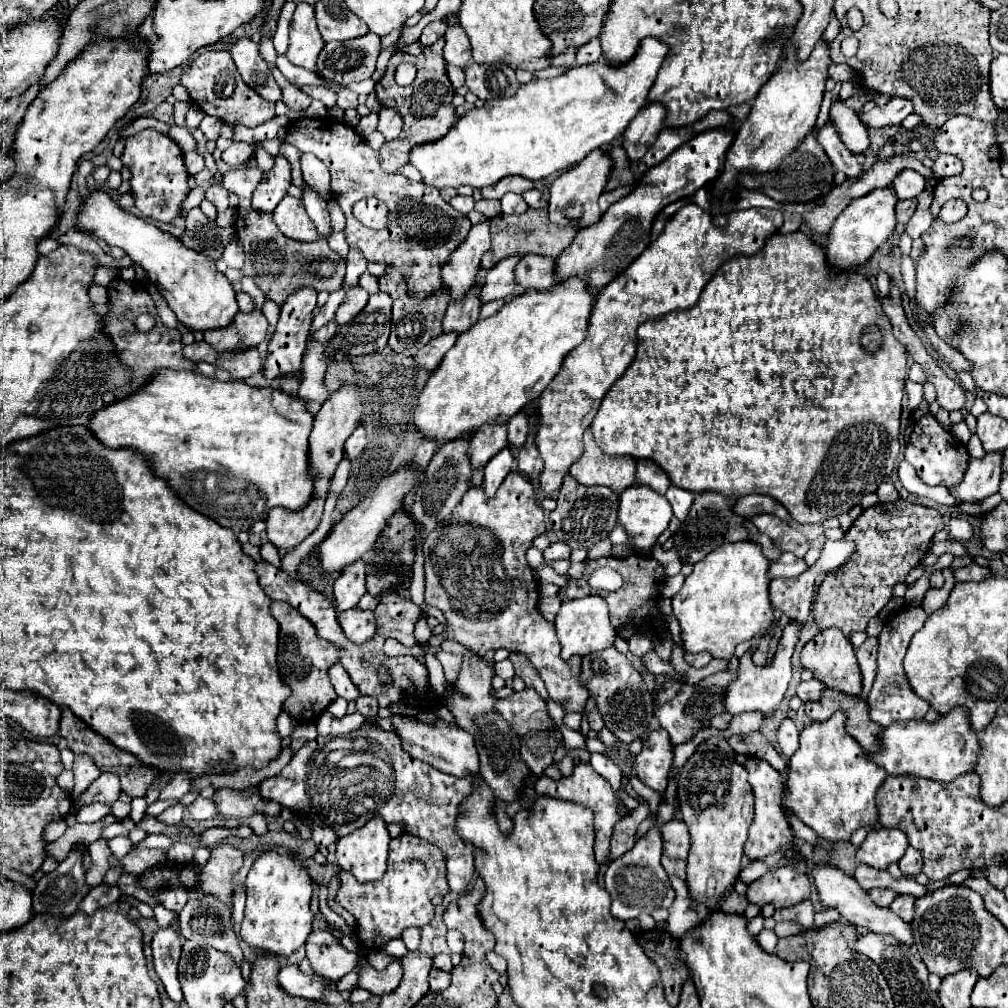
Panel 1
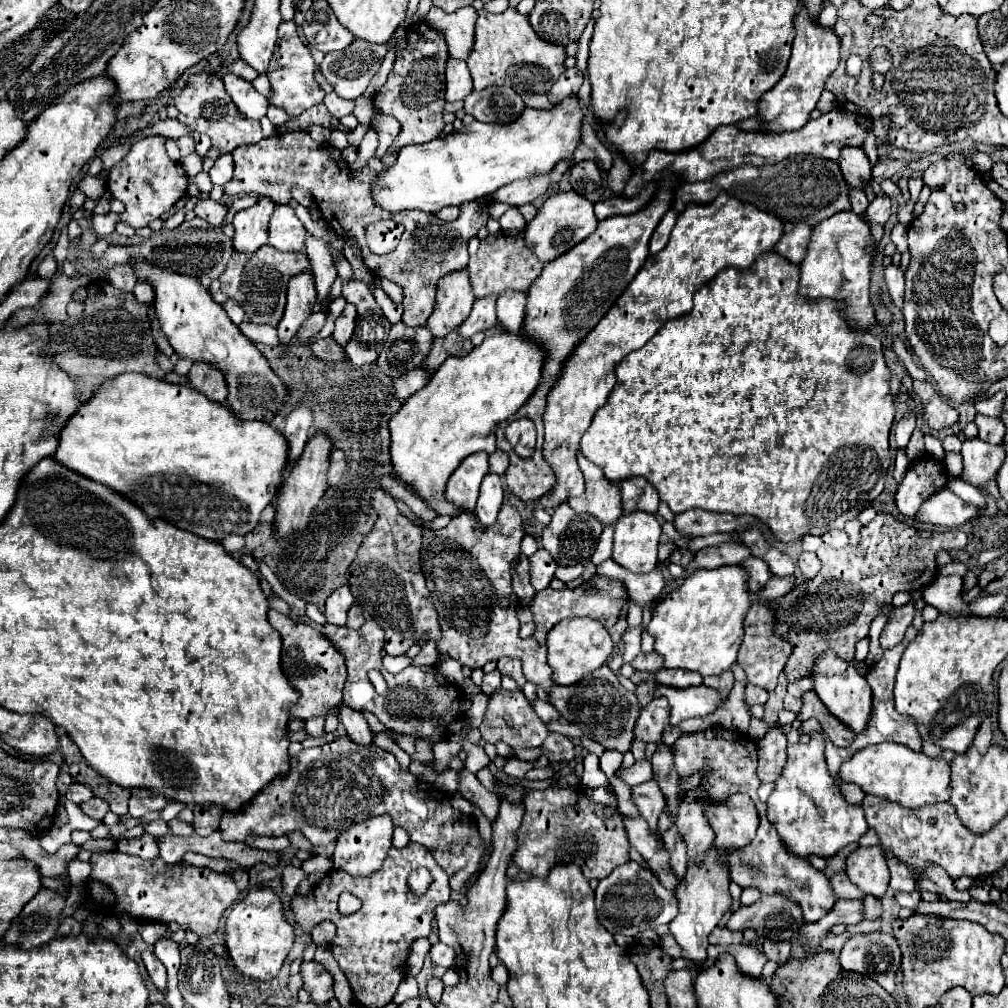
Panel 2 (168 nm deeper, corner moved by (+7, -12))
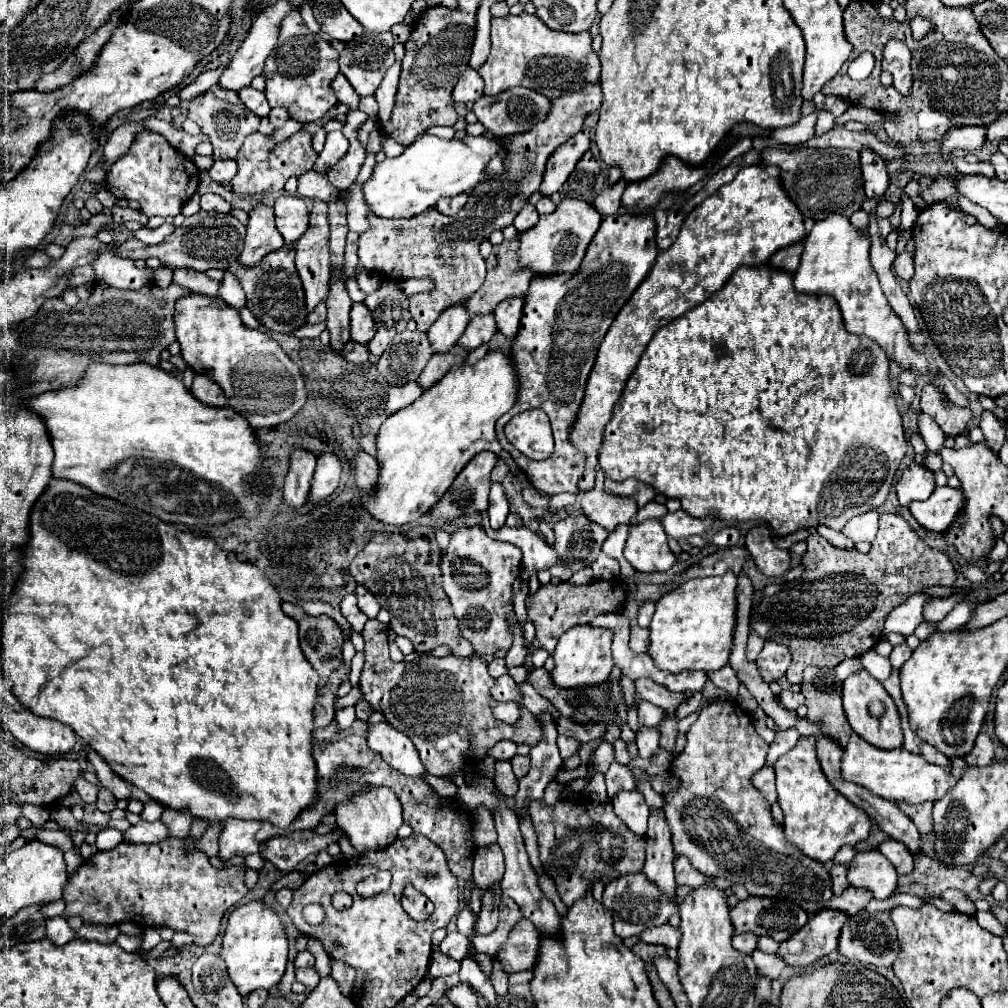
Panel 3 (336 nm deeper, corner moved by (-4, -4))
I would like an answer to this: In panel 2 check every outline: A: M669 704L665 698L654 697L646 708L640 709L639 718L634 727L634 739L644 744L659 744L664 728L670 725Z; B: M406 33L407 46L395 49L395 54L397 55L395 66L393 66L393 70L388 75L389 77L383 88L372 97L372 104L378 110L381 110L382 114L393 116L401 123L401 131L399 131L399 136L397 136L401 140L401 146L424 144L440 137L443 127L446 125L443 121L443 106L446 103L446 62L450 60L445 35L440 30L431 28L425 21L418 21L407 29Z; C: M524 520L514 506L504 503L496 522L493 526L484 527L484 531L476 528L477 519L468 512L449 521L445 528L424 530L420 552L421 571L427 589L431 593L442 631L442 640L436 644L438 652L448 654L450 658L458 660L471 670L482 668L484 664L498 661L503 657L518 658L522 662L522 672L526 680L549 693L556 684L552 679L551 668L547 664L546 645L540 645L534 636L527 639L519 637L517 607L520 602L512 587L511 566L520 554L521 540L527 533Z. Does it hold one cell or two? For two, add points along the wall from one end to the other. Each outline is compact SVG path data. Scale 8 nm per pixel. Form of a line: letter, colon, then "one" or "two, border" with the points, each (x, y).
A: one
B: one
C: one

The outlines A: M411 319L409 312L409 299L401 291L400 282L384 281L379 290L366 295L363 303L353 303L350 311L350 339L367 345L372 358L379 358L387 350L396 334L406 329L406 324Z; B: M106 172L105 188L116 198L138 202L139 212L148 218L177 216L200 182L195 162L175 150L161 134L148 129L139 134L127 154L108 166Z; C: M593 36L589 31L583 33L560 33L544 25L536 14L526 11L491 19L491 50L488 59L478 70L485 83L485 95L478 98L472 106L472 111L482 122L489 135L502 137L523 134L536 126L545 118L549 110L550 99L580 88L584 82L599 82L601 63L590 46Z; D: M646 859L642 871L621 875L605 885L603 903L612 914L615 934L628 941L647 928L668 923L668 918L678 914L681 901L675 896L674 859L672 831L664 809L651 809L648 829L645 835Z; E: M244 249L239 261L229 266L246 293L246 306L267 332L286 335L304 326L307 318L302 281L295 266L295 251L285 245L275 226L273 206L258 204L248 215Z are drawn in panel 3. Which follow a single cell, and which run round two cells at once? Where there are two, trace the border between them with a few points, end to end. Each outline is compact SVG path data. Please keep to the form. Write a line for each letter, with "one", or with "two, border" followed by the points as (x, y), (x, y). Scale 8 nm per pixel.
A: two, border (362, 303), (371, 314), (375, 326), (375, 332), (367, 341), (367, 344)
B: one
C: two, border (485, 95), (494, 95), (514, 85), (524, 85), (531, 89), (536, 89), (549, 99)
D: two, border (642, 870), (669, 897), (675, 896)
E: two, border (285, 245), (278, 249), (273, 249), (253, 265), (243, 265), (239, 260)

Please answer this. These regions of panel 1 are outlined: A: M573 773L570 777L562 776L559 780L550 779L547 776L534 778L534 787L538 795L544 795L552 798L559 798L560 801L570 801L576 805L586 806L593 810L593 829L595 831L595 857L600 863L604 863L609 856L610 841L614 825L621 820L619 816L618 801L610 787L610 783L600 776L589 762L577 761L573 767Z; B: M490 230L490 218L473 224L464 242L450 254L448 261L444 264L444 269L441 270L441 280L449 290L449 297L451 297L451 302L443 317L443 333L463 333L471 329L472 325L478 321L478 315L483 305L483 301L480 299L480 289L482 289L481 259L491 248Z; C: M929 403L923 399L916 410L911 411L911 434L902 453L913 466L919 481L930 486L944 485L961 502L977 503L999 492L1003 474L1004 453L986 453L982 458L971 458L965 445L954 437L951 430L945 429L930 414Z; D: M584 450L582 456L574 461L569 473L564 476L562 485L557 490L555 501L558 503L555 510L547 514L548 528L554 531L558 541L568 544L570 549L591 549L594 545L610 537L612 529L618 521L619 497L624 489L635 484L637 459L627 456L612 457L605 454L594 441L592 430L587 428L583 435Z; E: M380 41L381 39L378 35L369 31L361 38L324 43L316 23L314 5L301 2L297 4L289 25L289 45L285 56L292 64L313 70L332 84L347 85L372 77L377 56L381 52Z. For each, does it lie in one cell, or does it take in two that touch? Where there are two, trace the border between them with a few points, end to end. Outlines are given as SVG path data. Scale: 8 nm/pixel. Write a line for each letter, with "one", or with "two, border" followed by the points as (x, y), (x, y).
A: one
B: two, border (479, 276), (462, 297), (451, 301)
C: two, border (971, 458), (968, 461), (963, 477), (955, 485), (949, 487)
D: two, border (568, 473), (583, 485), (602, 484), (619, 493)
E: two, border (324, 43), (316, 58), (314, 71)

